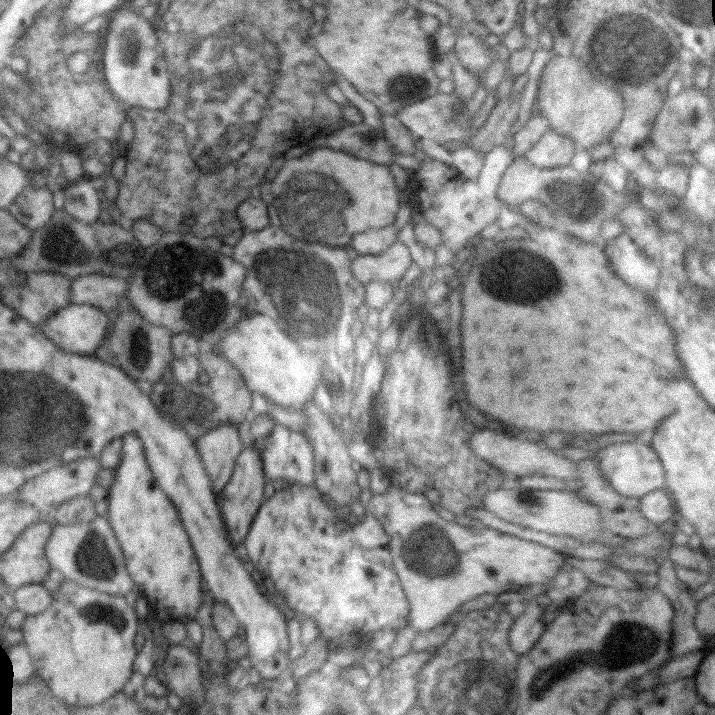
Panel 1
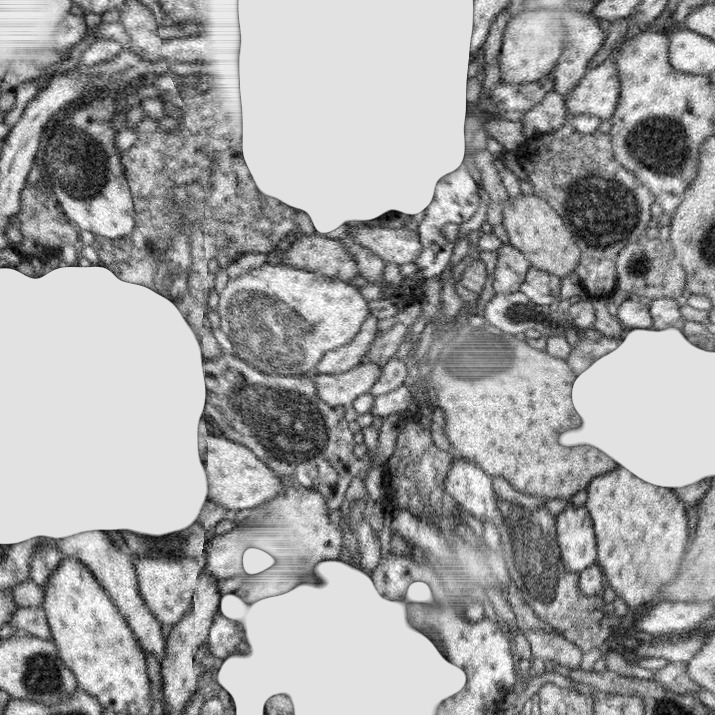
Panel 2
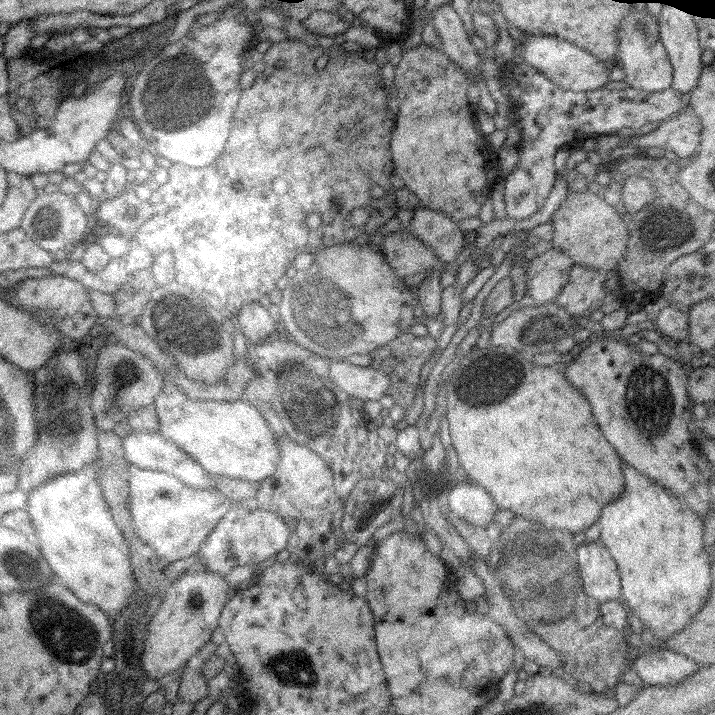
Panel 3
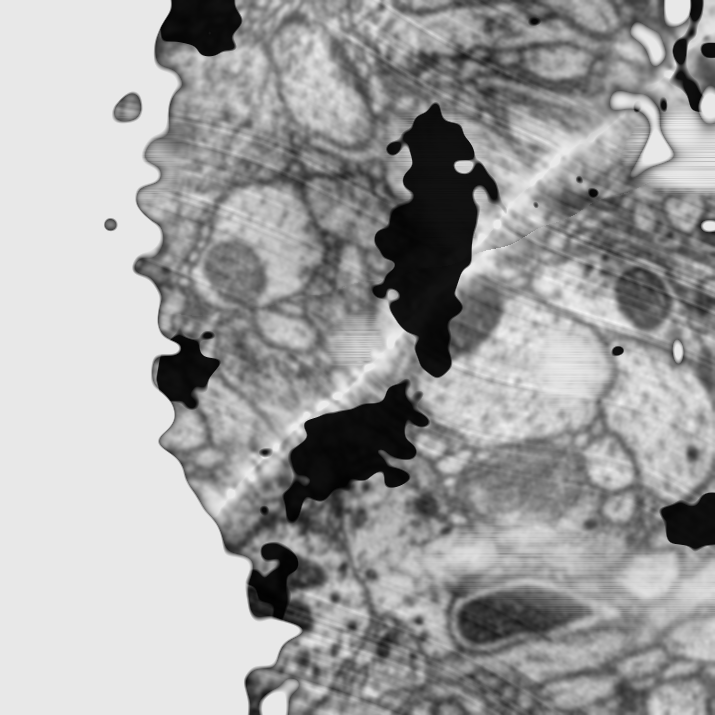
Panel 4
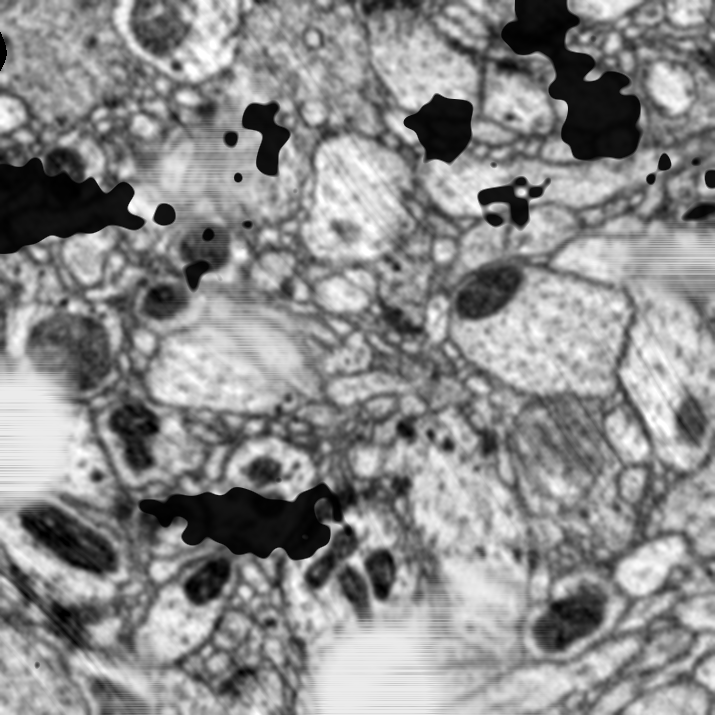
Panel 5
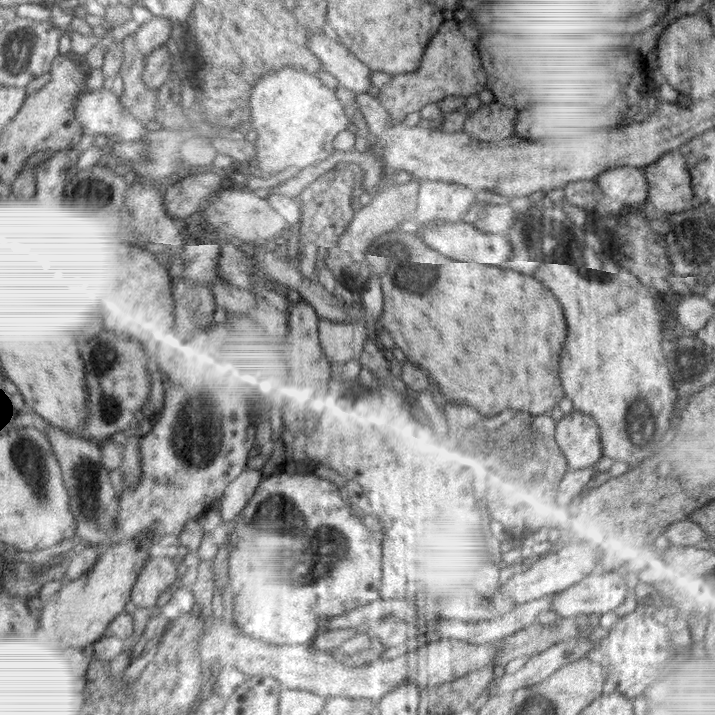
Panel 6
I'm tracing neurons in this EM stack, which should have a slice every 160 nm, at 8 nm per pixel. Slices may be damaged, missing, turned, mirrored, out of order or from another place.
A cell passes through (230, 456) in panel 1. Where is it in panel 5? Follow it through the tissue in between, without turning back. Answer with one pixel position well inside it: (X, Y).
(152, 447)

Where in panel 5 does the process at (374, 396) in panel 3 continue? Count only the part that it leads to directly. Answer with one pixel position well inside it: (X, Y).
(337, 296)

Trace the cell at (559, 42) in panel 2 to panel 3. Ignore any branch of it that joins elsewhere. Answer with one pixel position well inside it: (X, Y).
(640, 54)

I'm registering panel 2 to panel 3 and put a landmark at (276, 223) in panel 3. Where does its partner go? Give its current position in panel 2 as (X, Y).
(196, 281)

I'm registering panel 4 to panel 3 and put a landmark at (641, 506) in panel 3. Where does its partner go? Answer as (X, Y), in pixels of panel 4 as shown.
(657, 392)

